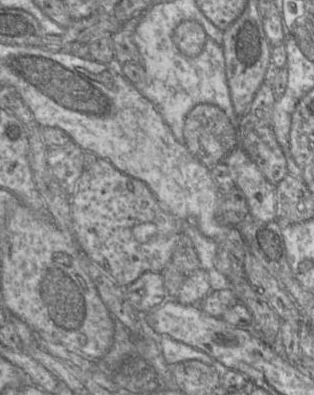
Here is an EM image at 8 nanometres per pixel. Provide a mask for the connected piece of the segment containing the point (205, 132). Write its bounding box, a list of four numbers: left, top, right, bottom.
[184,103,237,169]

